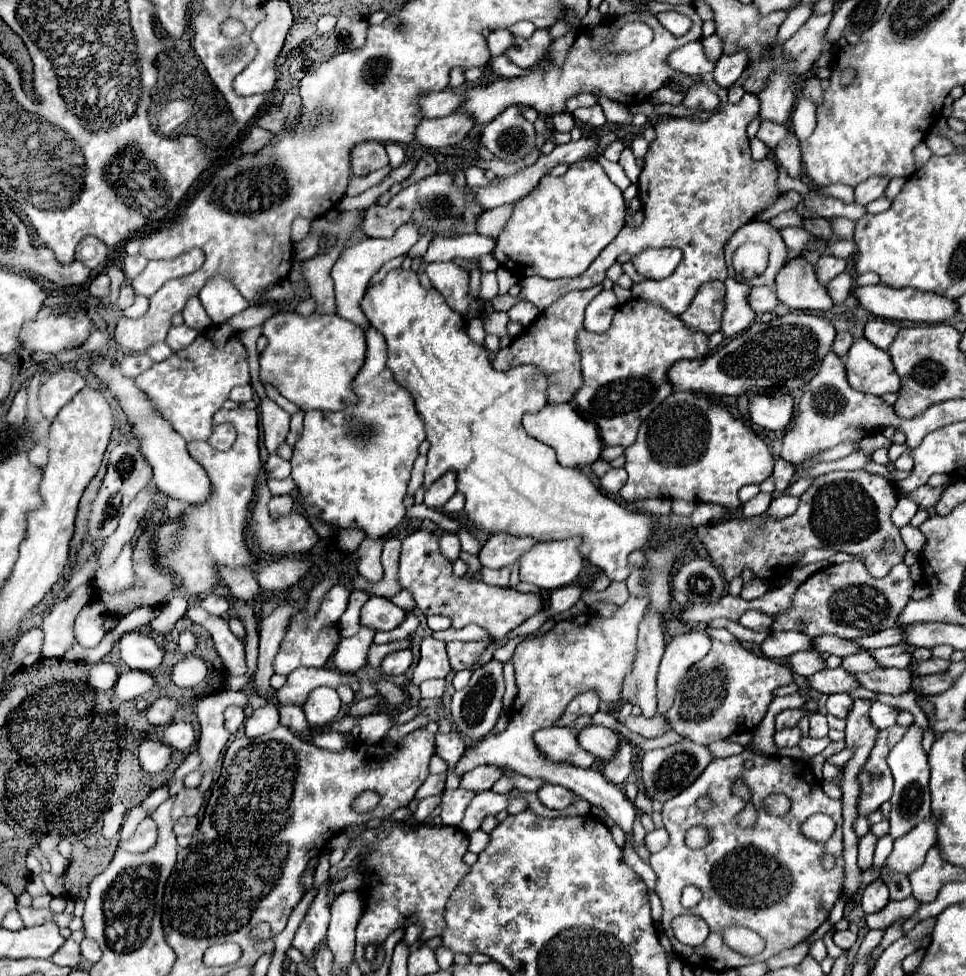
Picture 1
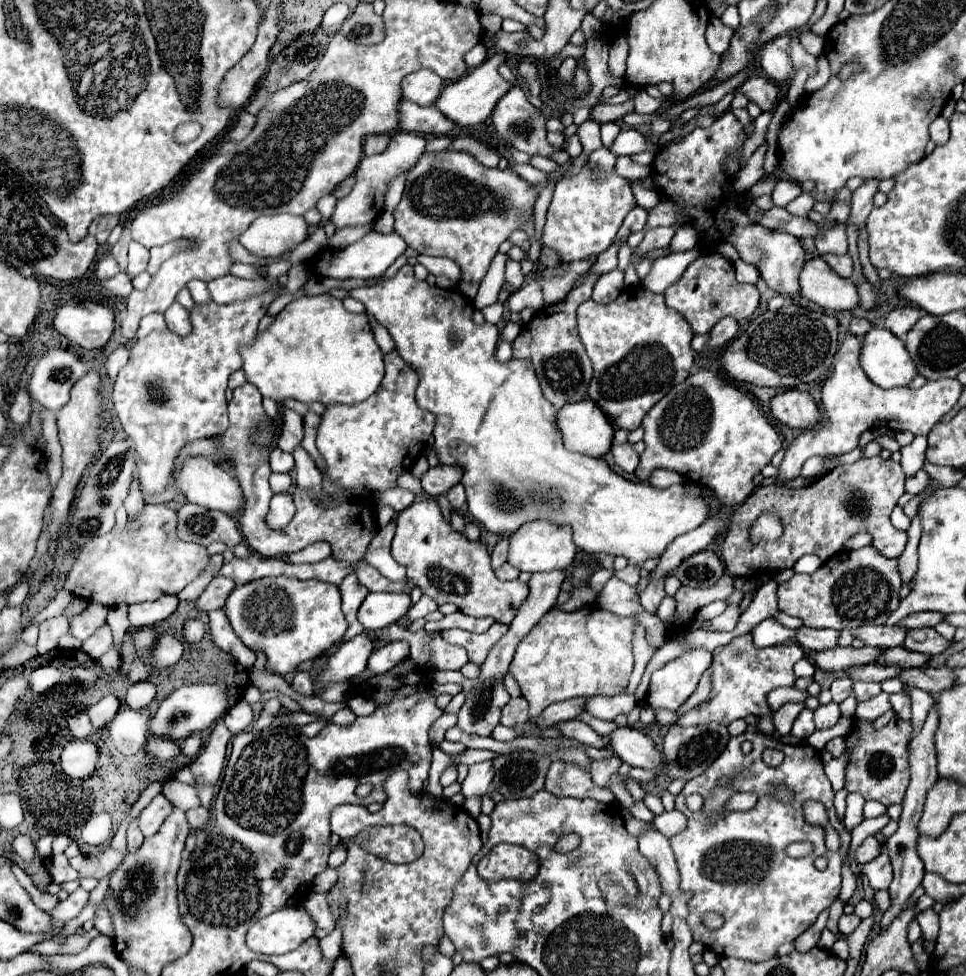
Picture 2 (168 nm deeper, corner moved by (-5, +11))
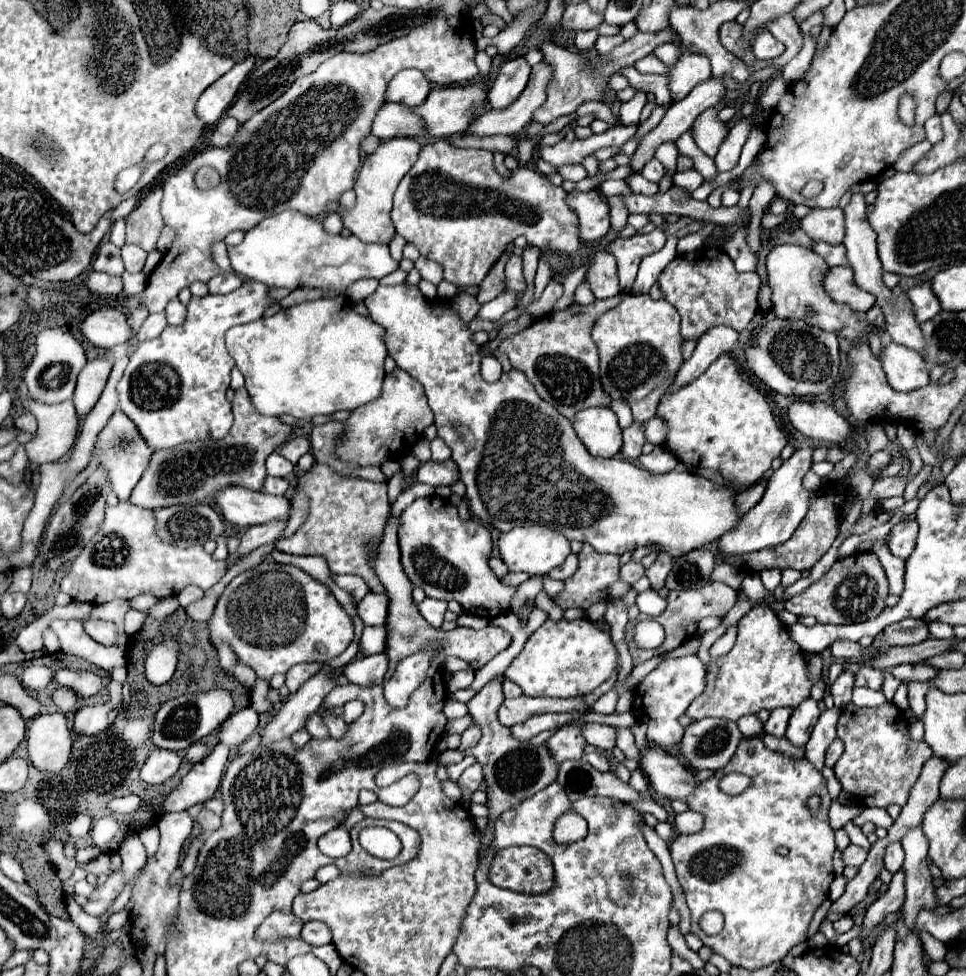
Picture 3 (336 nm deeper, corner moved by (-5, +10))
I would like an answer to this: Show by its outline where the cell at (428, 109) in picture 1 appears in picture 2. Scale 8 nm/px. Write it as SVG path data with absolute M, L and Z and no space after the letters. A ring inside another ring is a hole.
M429 69L415 71L415 73L407 75L407 77L401 81L403 99L415 101L417 105L423 105L423 107L433 105L443 87L445 87L445 83L441 81L441 77L435 75L435 73L429 71Z

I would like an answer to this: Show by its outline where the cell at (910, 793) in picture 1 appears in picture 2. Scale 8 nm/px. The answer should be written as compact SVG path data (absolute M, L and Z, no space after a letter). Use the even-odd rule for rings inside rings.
M909 689L909 699L911 699L911 709L913 709L913 717L911 717L911 725L915 729L915 733L923 727L929 709L933 707L933 695L923 691L923 689Z

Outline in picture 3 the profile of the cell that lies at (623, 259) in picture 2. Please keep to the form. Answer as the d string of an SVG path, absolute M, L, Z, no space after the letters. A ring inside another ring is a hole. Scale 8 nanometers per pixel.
M611 196L609 202L611 202L611 226L613 226L613 230L623 230L629 214L627 214L627 210L623 210L623 202L619 196Z

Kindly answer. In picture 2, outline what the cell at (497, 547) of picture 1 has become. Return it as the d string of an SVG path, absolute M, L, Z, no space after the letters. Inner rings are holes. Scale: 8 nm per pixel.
M503 539L503 541L499 541L495 545L495 549L491 553L491 565L493 565L493 569L499 569L507 561L507 549L509 549L509 541L507 539Z

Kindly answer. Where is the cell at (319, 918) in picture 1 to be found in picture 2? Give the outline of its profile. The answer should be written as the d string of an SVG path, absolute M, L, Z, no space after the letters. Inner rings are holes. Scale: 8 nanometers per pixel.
M285 907L257 921L247 933L247 943L249 943L249 949L257 953L284 954L288 950L294 950L296 944L300 944L303 939L309 939L313 931L315 931L315 923L311 921L311 917L303 907Z

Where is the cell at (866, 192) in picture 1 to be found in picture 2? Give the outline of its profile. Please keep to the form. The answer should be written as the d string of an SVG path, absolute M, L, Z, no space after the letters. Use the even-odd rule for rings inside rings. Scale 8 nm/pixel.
M869 179L869 181L865 181L859 189L853 191L849 221L857 227L857 233L865 227L867 215L869 215L871 209L873 209L873 195L875 195L875 191L877 191L877 183L879 183L879 181Z

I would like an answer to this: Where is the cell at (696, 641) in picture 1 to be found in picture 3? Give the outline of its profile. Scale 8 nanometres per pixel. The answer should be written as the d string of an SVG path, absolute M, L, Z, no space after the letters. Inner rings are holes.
M695 654L683 658L667 658L635 688L633 714L639 722L647 724L647 740L651 744L661 748L679 744L679 738L683 736L679 716L685 714L689 704L705 690L705 674L705 664Z

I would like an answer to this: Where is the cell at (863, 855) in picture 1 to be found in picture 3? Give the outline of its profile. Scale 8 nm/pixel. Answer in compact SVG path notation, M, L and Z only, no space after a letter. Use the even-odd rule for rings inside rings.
M849 844L845 850L843 850L843 862L847 866L855 866L859 868L867 858L867 850L861 848L861 846L855 846L855 844Z

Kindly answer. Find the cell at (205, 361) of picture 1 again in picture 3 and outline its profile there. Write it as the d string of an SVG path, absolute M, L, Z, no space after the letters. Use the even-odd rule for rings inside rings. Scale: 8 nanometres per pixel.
M247 280L241 288L237 288L231 294L225 296L193 296L187 306L187 320L183 326L177 328L165 328L157 338L141 342L137 350L133 352L129 366L117 386L119 392L119 410L137 426L139 434L147 442L151 450L165 450L175 448L185 442L199 442L199 440L219 440L223 438L233 424L231 404L225 398L225 392L229 388L231 370L235 366L235 360L225 350L225 332L233 326L247 324L253 320L259 320L263 312L275 304L269 298L269 290L265 284Z

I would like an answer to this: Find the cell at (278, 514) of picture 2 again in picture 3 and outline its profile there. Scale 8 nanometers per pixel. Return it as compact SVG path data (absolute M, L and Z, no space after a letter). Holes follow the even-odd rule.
M273 520L273 522L267 522L267 524L257 524L257 526L247 528L245 534L241 536L239 550L235 554L229 554L229 560L235 560L239 556L245 556L245 554L249 554L251 550L255 550L259 546L277 540L283 534L285 526L287 526L285 520Z

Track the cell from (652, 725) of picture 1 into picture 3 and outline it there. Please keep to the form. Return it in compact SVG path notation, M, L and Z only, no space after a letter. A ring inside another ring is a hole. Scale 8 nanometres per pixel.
M519 696L515 700L505 700L499 708L499 722L507 728L521 724L529 720L535 714L545 714L545 712L589 712L591 708L583 702L583 698L527 698Z

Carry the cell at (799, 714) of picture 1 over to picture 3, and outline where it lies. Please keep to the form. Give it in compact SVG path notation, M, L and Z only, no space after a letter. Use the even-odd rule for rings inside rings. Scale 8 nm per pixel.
M775 708L769 716L769 720L765 722L765 732L773 734L773 736L779 736L779 738L785 736L791 714L793 714L793 708Z

